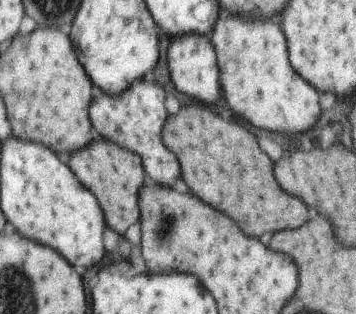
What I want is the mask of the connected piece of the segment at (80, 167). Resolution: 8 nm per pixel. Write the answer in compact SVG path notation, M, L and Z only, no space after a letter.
M108 139L104 140L102 144L96 144L96 140L94 140L94 146L82 150L82 154L74 154L70 166L74 166L74 172L78 174L78 178L97 195L102 208L106 211L107 221L114 230L118 230L118 234L126 234L130 228L140 223L140 218L143 218L143 212L140 210L140 190L146 187L147 170L145 159L138 153L126 150Z

